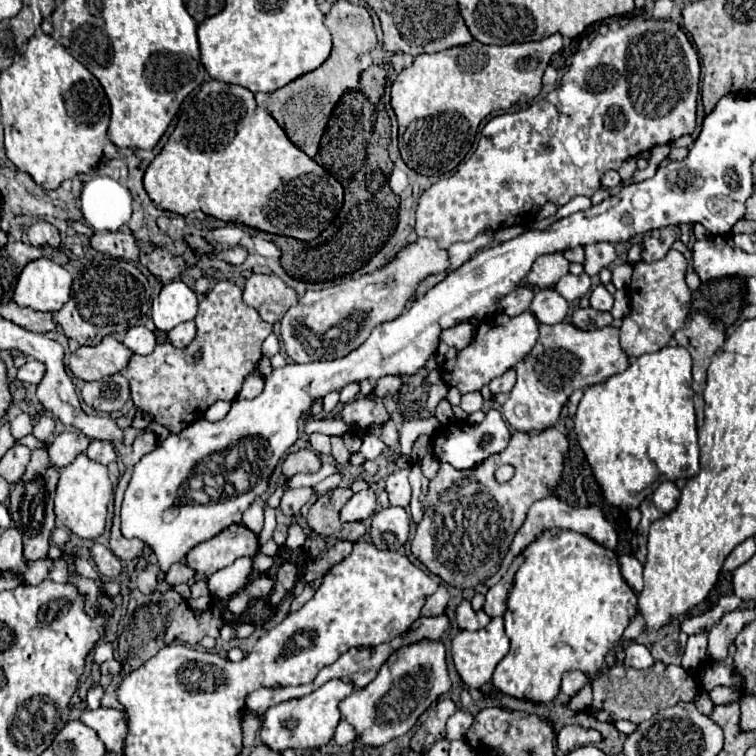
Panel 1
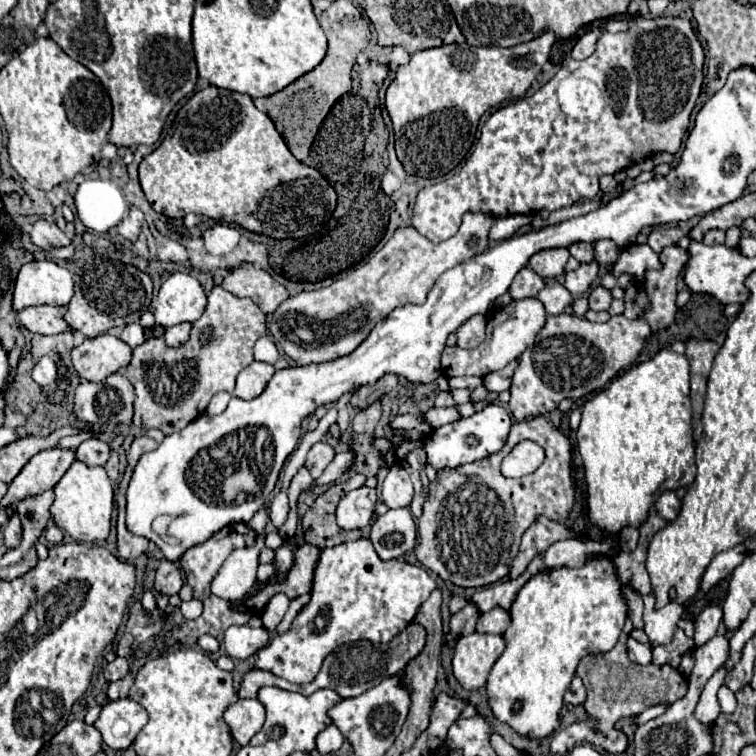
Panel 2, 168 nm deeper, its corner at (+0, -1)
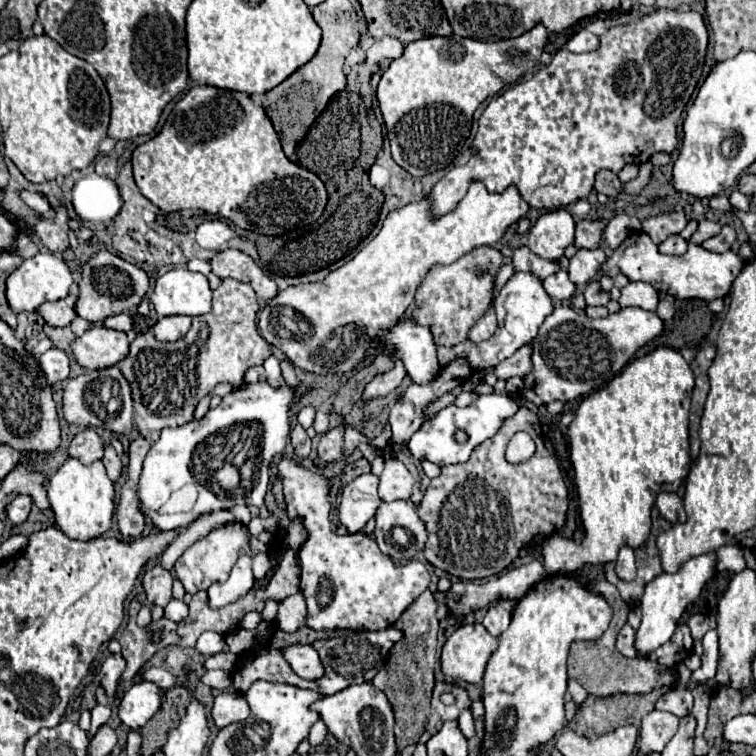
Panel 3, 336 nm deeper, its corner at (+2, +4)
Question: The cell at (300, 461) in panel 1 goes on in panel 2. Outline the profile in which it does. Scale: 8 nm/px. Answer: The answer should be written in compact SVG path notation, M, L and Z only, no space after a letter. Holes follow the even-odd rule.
M316 443L310 451L308 451L308 457L306 457L306 469L310 471L310 475L316 479L324 473L324 469L330 465L330 461L334 459L334 449L330 445L324 445L324 443Z

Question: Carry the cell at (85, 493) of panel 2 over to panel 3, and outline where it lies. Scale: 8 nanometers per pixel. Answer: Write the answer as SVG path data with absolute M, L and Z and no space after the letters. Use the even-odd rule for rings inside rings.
M68 458L58 472L50 478L46 484L48 490L48 502L52 506L56 526L72 538L72 540L94 540L102 536L110 524L112 524L112 514L114 514L114 484L108 478L102 462L92 462L90 466L84 466L76 458Z

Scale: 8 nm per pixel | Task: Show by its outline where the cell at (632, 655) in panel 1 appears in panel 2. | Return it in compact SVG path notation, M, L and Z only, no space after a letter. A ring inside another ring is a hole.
M628 639L628 657L632 663L638 665L648 665L652 661L652 647L650 645L642 645L636 639Z

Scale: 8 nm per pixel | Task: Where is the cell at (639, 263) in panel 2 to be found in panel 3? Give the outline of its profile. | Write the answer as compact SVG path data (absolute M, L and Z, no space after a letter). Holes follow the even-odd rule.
M634 232L630 234L616 250L614 254L602 264L602 272L610 278L616 274L624 274L628 280L642 280L652 284L658 292L666 292L678 300L714 300L714 298L724 298L730 288L734 278L740 274L744 260L734 254L732 250L724 254L714 254L704 250L698 244L688 244L688 250L684 256L666 256L660 254L656 244L650 240L648 234L644 232ZM628 244L628 246L624 246Z

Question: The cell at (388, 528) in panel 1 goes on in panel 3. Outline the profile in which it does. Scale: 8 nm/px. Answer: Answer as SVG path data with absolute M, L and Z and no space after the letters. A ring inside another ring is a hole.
M394 500L394 502L384 502L378 512L376 512L376 530L374 538L380 546L380 550L394 558L394 560L412 560L418 552L424 550L426 544L426 526L418 518L414 506L408 500ZM394 526L402 526L408 530L412 536L412 542L408 548L394 546L388 536Z

